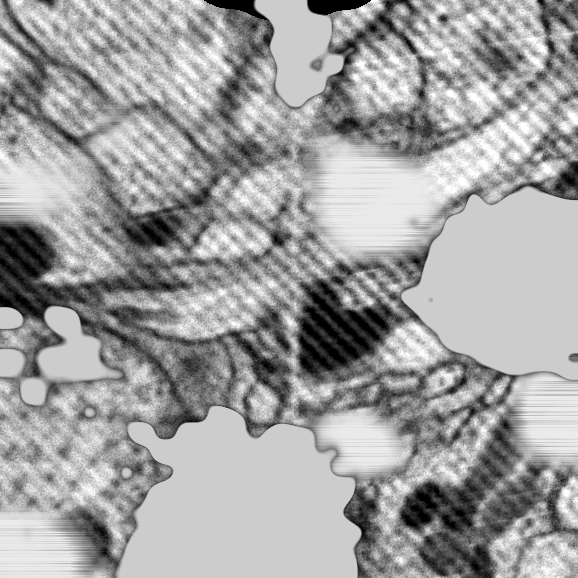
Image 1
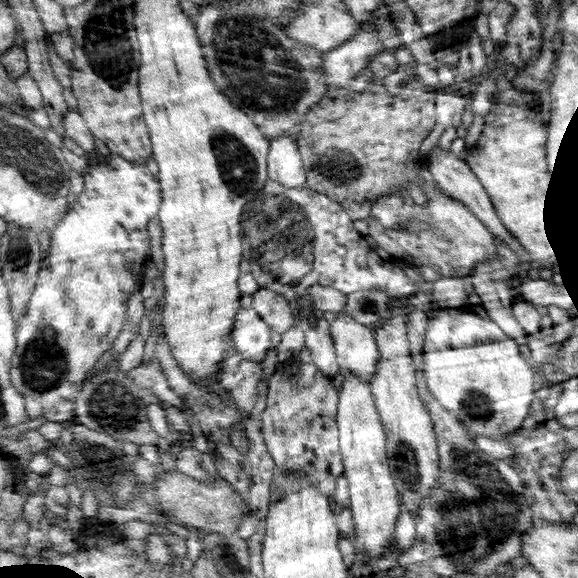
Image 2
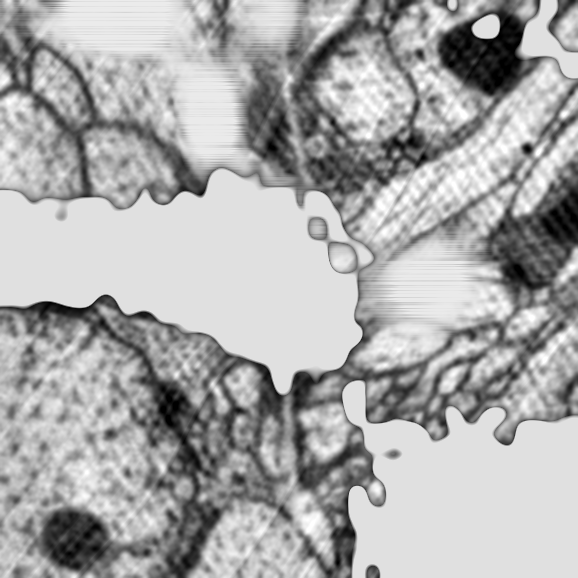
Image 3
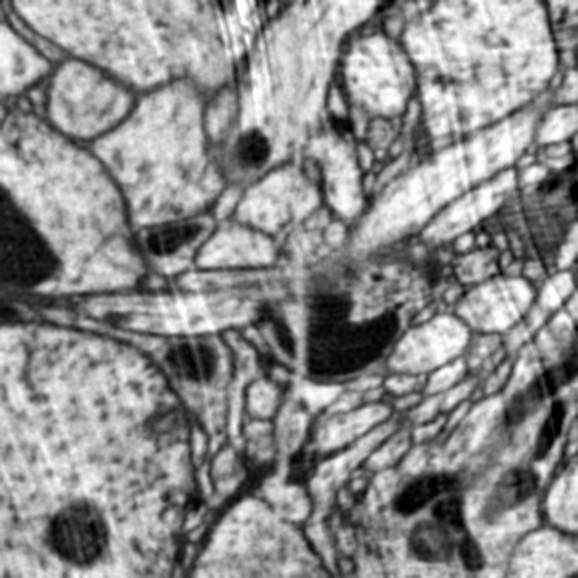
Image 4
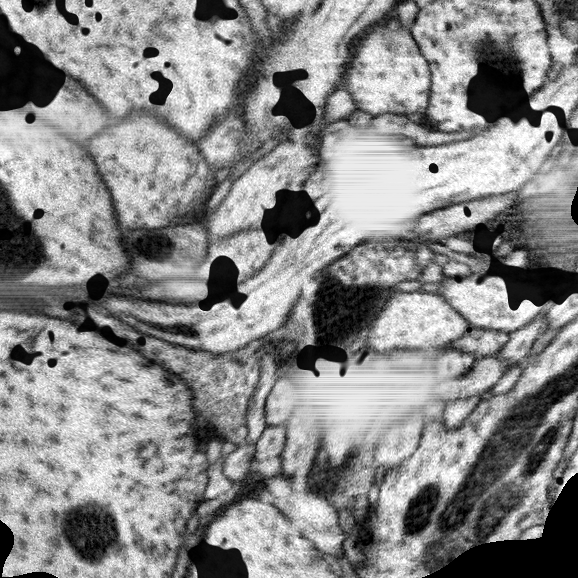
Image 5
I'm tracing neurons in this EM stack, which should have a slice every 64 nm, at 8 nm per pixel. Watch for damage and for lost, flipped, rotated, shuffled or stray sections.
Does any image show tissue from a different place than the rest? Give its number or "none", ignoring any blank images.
2

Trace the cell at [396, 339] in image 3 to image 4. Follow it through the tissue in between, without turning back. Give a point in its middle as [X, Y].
[429, 347]

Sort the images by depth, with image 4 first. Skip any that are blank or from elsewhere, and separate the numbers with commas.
4, 1, 5, 3

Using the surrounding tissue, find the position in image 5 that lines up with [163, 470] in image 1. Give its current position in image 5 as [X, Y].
[170, 467]

